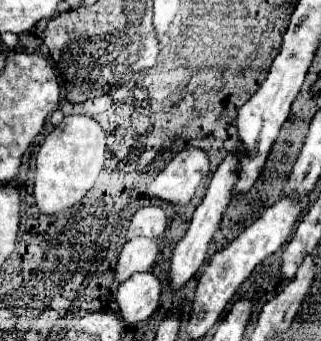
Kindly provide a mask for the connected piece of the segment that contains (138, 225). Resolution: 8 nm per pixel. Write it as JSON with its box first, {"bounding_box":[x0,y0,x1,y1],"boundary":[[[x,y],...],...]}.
{"bounding_box":[126,205,168,239],"boundary":[[[148,205],[136,211],[136,215],[130,221],[126,239],[134,239],[134,237],[160,237],[164,233],[164,229],[168,227],[168,215],[162,207],[158,205]]]}

